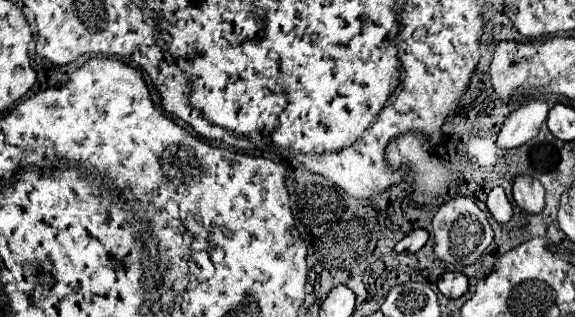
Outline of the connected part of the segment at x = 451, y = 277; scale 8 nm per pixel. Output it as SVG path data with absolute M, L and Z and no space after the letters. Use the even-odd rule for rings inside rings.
M446 272L438 280L438 290L446 298L460 298L468 292L468 278L460 272Z

